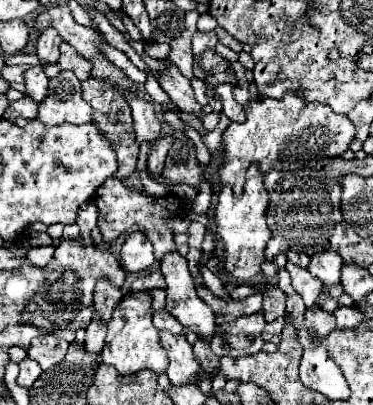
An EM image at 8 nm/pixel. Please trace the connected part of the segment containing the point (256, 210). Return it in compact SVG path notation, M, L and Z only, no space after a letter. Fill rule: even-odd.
M248 169L244 191L240 199L232 197L232 191L224 187L218 195L218 203L214 209L216 223L216 239L224 245L224 269L236 281L252 281L260 273L260 265L264 263L264 247L270 239L270 229L266 227L266 209L268 209L268 191L262 185L262 175L256 169Z

